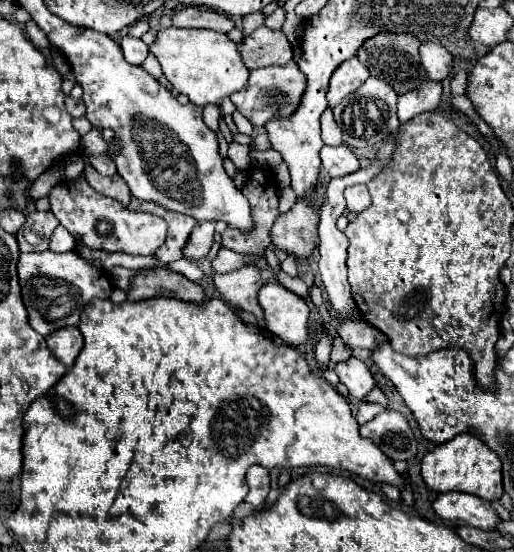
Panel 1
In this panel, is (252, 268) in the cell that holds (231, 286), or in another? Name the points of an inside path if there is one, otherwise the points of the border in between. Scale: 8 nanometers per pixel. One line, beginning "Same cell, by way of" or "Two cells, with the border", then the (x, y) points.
Same cell, by way of (239, 276)

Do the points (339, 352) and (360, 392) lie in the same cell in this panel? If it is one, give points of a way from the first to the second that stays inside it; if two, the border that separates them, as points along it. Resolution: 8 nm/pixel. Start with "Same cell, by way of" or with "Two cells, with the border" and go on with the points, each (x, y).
Two cells, with the border (337, 364), (341, 363), (342, 361), (348, 360), (351, 356), (353, 356)

